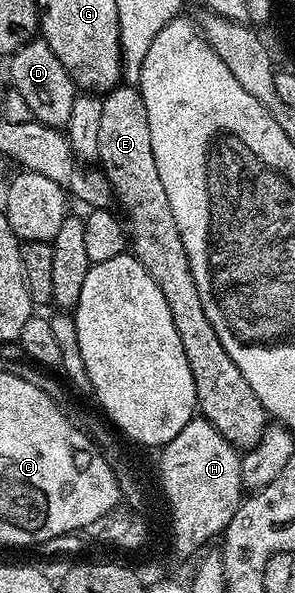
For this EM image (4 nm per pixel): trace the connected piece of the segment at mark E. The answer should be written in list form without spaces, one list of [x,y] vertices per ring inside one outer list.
[[[116,86],[102,97],[102,102],[98,163],[109,178],[114,199],[123,207],[130,251],[149,270],[149,278],[161,286],[161,294],[165,294],[173,326],[177,326],[181,346],[185,346],[185,358],[189,358],[189,370],[193,370],[198,411],[230,444],[240,450],[253,448],[269,427],[269,417],[265,406],[261,406],[261,398],[253,394],[233,358],[225,354],[221,338],[217,338],[209,318],[205,318],[205,310],[201,310],[201,294],[197,294],[197,282],[193,282],[193,270],[189,270],[189,258],[173,219],[173,209],[169,207],[161,174],[157,174],[145,102],[135,86]]]

